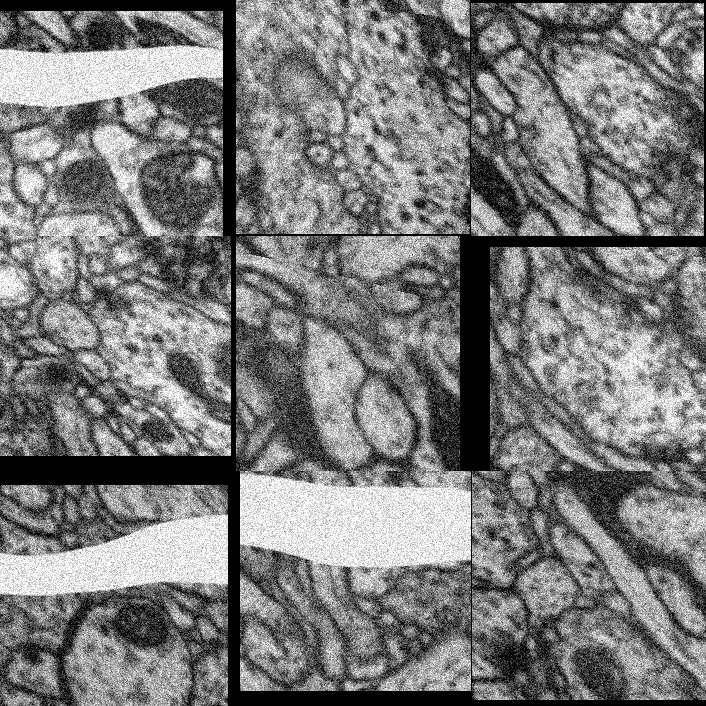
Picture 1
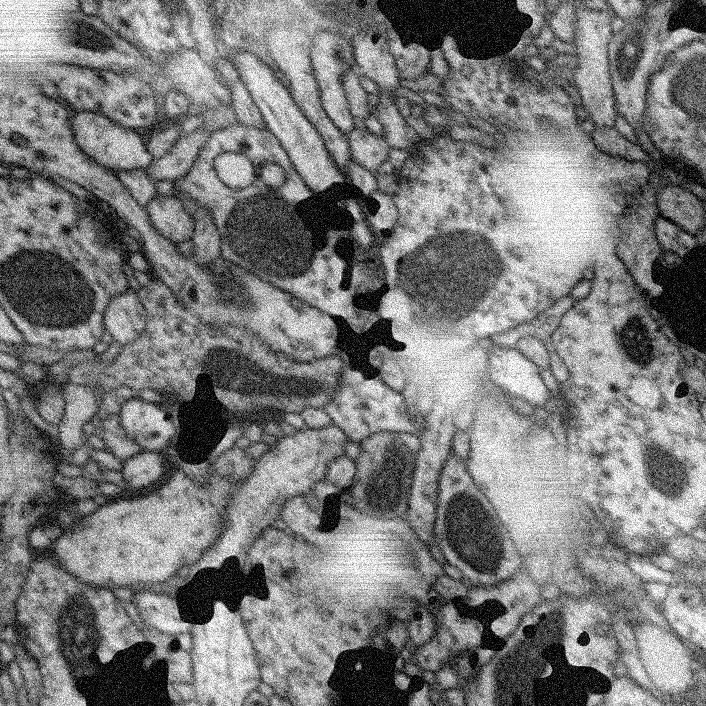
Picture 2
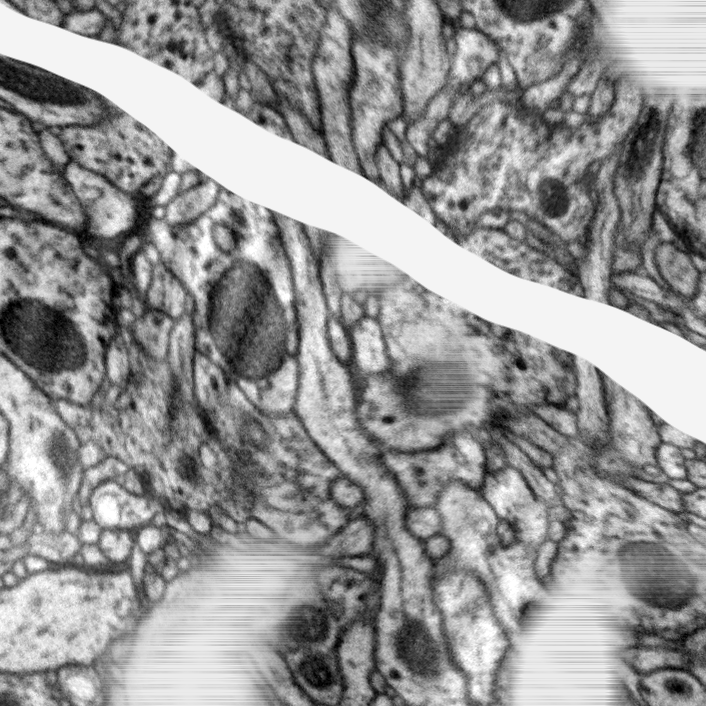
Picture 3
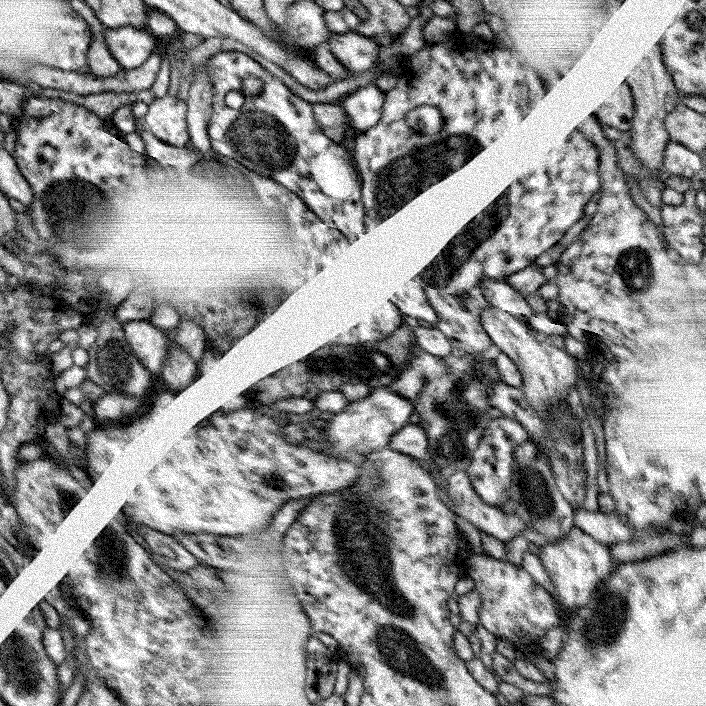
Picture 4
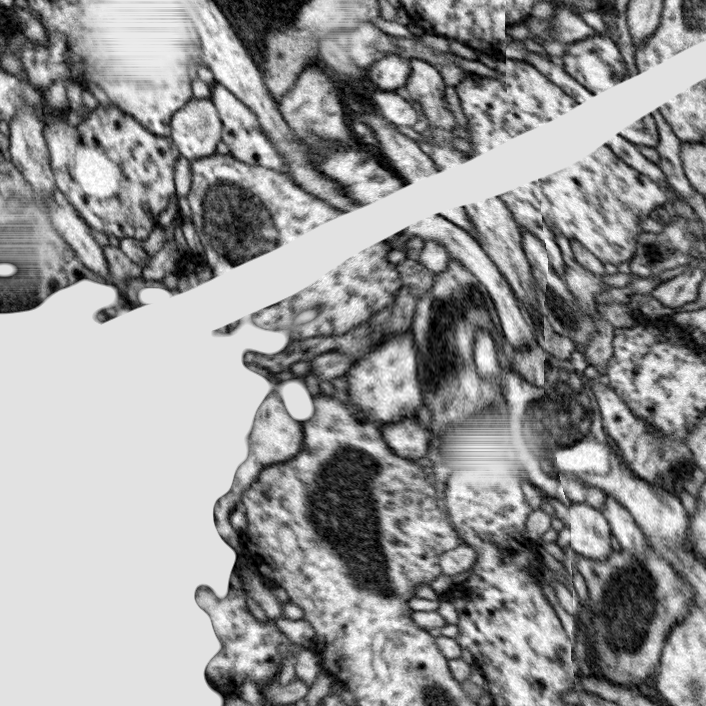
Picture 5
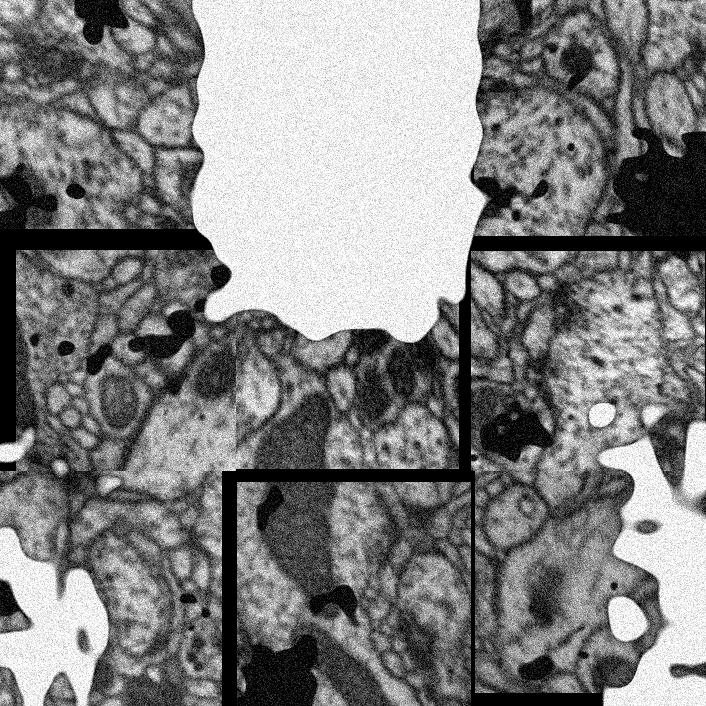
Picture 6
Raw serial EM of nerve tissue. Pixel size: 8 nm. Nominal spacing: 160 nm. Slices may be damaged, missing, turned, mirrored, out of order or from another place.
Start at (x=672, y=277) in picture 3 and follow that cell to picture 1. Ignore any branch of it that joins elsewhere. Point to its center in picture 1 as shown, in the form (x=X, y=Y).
(x=64, y=323)

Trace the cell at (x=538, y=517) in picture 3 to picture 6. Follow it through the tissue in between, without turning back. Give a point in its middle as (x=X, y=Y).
(x=485, y=288)

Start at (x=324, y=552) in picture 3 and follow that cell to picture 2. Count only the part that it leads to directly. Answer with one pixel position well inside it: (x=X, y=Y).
(x=459, y=268)

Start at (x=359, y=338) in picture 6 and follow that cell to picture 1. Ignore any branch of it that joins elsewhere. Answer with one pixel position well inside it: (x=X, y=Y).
(x=81, y=177)

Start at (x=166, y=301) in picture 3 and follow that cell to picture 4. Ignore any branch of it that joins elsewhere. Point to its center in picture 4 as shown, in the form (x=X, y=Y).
(x=167, y=118)

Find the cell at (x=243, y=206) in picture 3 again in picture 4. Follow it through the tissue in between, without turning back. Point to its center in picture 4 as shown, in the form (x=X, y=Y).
(x=274, y=135)

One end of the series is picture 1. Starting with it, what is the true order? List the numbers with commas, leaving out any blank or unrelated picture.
1, 5, 6, 4, 2, 3

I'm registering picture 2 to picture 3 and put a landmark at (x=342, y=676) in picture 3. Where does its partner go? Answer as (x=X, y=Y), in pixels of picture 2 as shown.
(x=411, y=562)

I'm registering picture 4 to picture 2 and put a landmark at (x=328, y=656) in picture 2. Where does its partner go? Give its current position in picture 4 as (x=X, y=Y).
(x=389, y=609)

